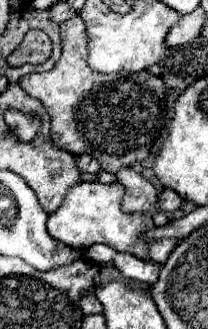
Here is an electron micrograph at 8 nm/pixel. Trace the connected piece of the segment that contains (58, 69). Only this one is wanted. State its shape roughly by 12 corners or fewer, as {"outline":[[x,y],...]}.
{"outline":[[80,16],[62,56],[20,78],[56,146],[110,174],[166,128],[164,80],[90,70]]}

